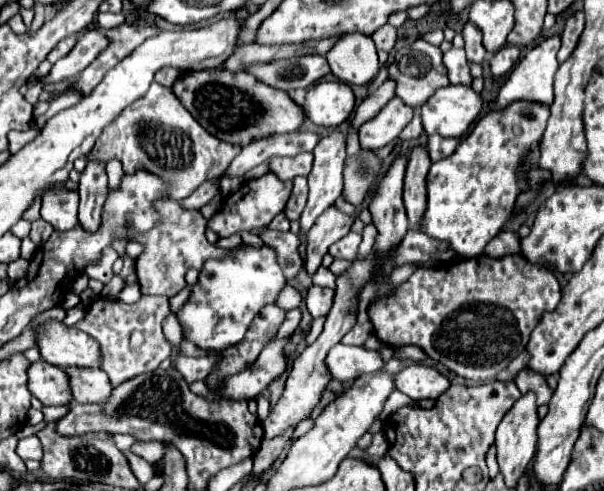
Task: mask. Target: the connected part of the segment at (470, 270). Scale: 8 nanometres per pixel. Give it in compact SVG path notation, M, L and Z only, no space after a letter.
M481 254L441 268L417 268L393 296L381 298L379 306L373 300L367 314L383 344L415 344L467 380L493 382L525 350L541 316L553 312L559 300L559 282L547 268L529 264L523 254L503 258Z

